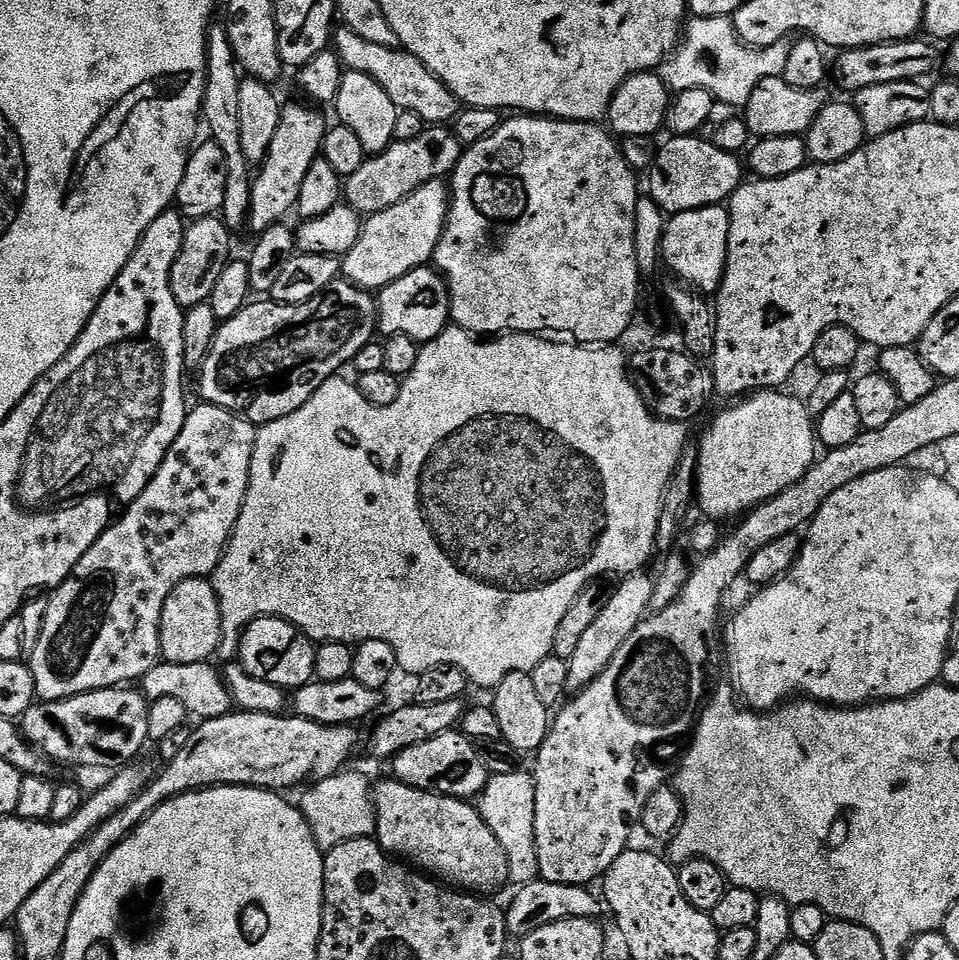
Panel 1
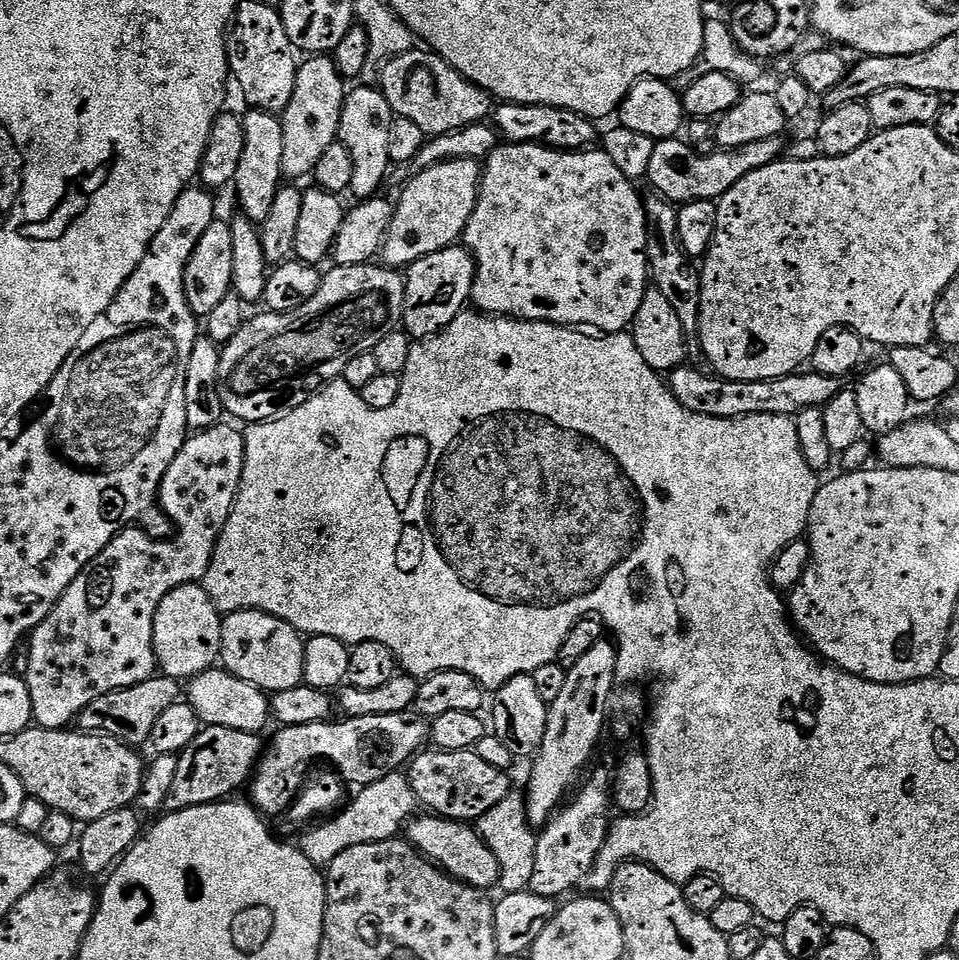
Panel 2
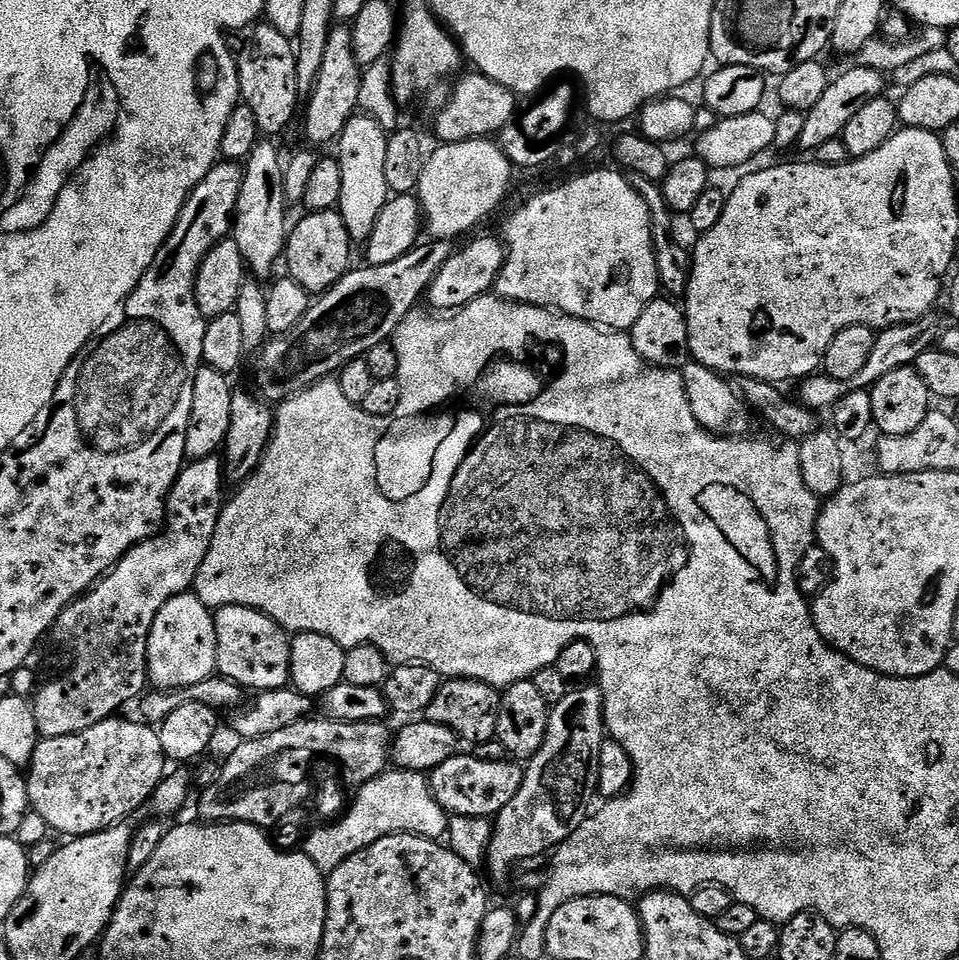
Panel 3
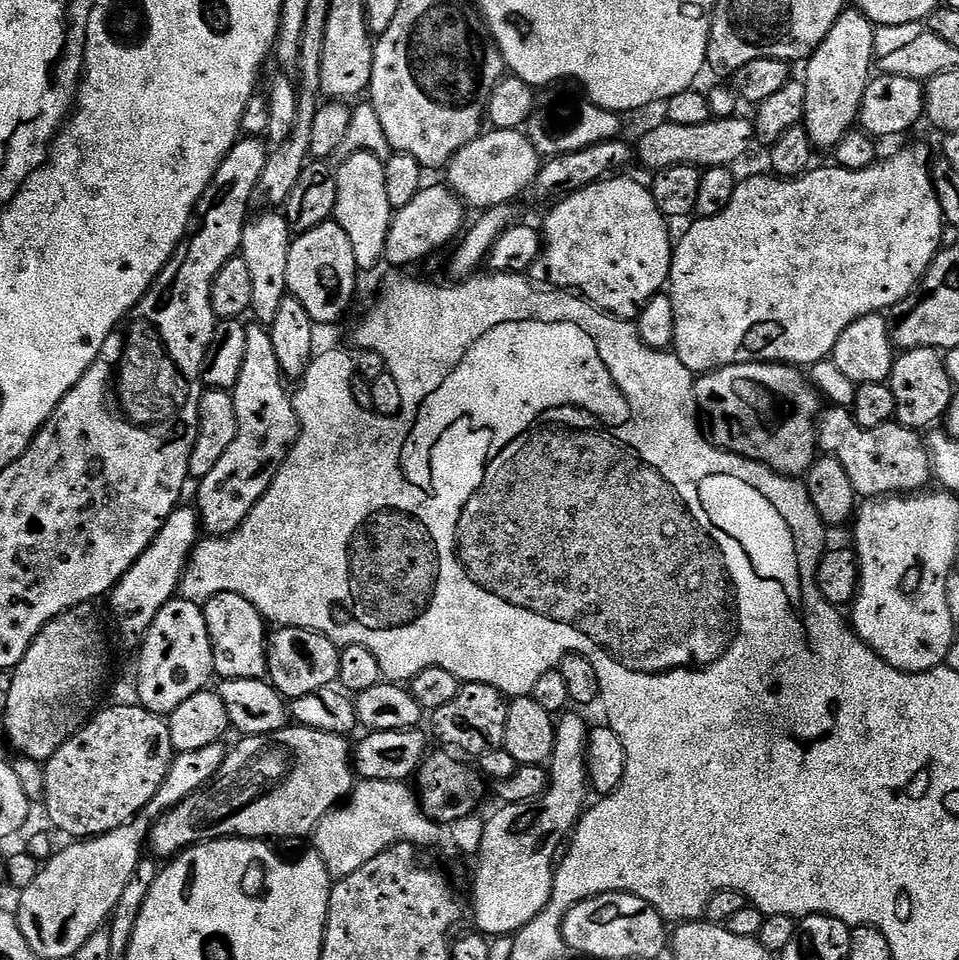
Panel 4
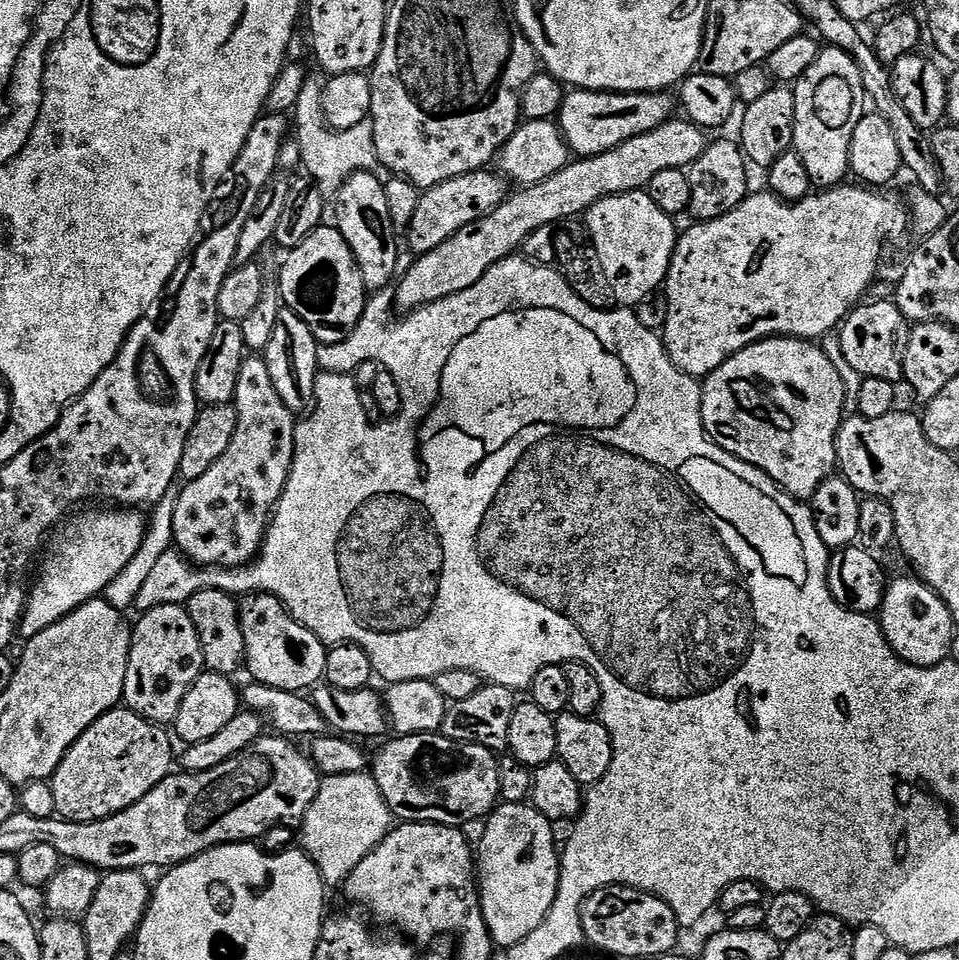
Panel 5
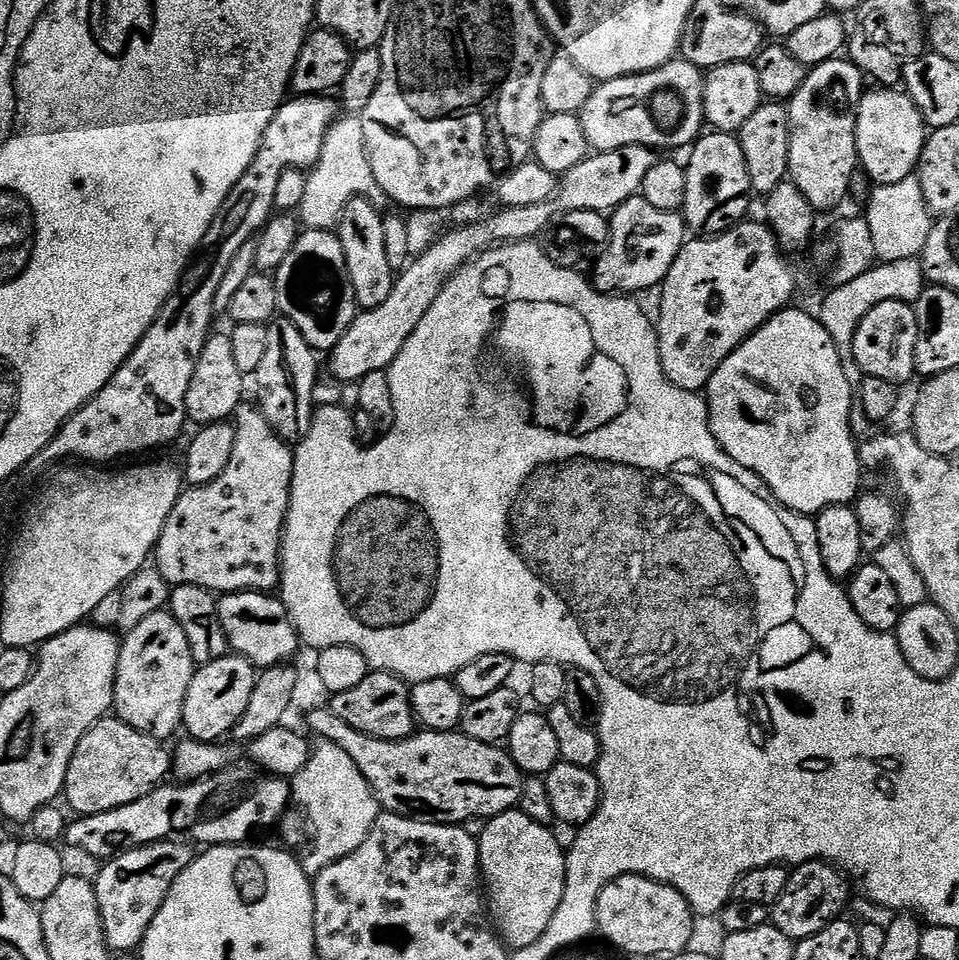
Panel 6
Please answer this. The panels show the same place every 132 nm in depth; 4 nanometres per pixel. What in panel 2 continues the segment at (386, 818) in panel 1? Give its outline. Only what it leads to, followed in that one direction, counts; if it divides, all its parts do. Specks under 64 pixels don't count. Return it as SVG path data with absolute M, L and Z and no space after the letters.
M420 814L407 825L406 839L417 852L427 856L433 864L463 884L492 890L492 887L495 889L500 883L498 858L494 858L490 846L486 846L479 831L471 823L447 820L445 816L435 814Z

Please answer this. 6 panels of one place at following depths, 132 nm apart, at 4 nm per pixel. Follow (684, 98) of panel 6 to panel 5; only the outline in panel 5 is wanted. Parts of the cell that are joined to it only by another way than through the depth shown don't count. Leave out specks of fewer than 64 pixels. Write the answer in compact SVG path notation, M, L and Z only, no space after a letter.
M572 90L558 113L560 132L577 157L606 154L614 146L662 126L673 115L672 100L663 92L590 92Z

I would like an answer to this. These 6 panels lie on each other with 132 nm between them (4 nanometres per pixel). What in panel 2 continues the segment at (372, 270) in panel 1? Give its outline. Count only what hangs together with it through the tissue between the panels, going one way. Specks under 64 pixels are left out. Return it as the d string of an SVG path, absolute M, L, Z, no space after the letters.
M475 159L442 161L419 169L415 175L405 186L400 201L395 201L390 230L382 249L383 263L397 270L438 250L453 247L463 237L464 228L480 197L482 168Z

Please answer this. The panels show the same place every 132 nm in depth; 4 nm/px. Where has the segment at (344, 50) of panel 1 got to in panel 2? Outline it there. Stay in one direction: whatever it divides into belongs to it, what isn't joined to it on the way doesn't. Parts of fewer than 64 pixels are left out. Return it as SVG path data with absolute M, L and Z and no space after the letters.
M420 51L393 56L379 69L378 87L396 116L410 118L410 122L424 131L425 137L431 138L485 123L493 115L494 100L485 88L470 82L435 52Z

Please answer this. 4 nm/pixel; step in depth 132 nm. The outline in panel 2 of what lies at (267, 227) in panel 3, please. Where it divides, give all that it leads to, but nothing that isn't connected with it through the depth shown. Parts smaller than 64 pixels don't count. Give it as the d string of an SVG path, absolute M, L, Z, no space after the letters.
M248 110L242 116L245 146L238 163L234 189L240 199L239 211L253 222L263 222L274 206L274 198L282 187L282 120L279 115L263 110Z

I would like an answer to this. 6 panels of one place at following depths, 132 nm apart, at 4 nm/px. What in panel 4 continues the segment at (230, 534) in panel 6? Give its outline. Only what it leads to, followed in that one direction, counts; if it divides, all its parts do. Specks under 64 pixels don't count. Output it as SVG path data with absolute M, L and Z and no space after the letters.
M259 322L249 323L244 329L244 361L236 379L236 387L231 389L236 415L236 432L222 456L218 458L218 462L214 462L210 474L206 474L199 481L200 493L194 501L205 533L227 536L246 519L252 507L264 497L266 490L272 484L274 469L287 456L288 449L296 440L298 410L293 407L292 396L284 389L284 383L286 380L281 373L278 358L274 354L271 331Z

